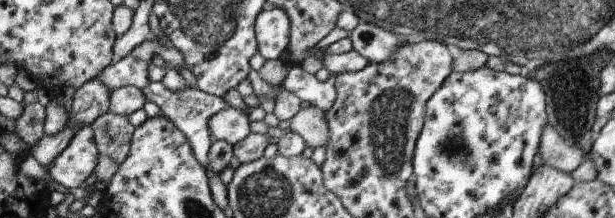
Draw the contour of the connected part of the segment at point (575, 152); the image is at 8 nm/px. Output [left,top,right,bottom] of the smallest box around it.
[538,123,588,174]

